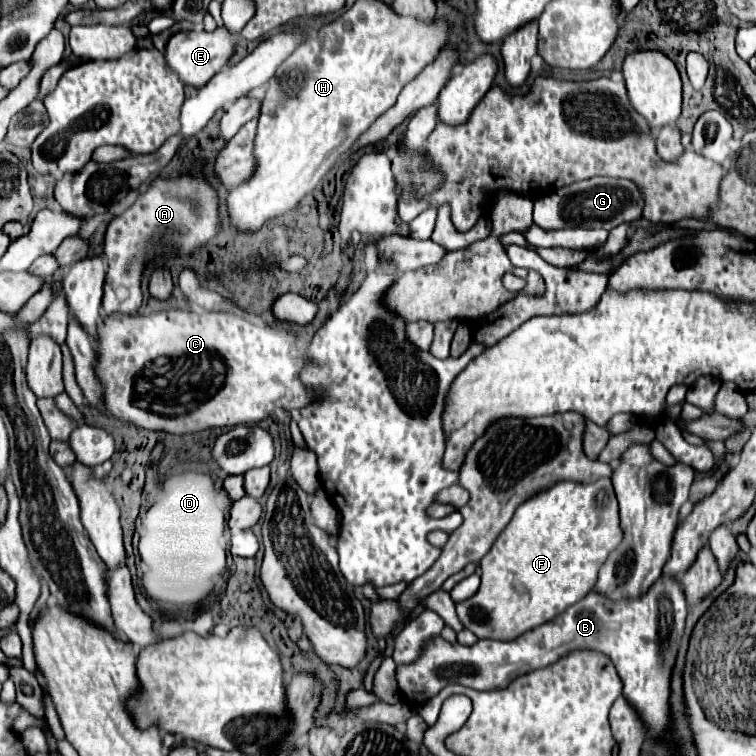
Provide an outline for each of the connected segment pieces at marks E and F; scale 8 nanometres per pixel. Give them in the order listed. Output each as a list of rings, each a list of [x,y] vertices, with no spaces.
[[[216,28],[214,32],[192,30],[192,32],[178,32],[168,40],[164,50],[164,60],[168,68],[178,74],[184,86],[202,88],[204,84],[208,84],[208,80],[214,74],[218,74],[228,64],[232,54],[234,54],[234,42],[226,28]]]
[[[600,478],[598,482],[590,482],[590,484],[580,484],[580,482],[558,482],[554,484],[552,488],[544,490],[542,494],[534,496],[532,500],[526,500],[524,504],[520,504],[512,516],[512,520],[508,522],[508,526],[500,532],[500,536],[496,538],[496,542],[492,544],[490,552],[480,560],[480,568],[482,568],[482,584],[480,584],[480,590],[470,598],[470,600],[464,600],[464,602],[458,602],[456,604],[456,612],[460,616],[460,622],[464,624],[466,630],[474,632],[478,638],[492,638],[492,640],[514,640],[518,638],[520,634],[540,626],[540,624],[546,624],[550,622],[554,616],[558,616],[560,612],[564,612],[568,606],[572,606],[574,602],[582,600],[594,586],[596,578],[598,578],[598,570],[600,566],[608,560],[610,552],[614,552],[614,548],[618,548],[618,544],[622,542],[624,538],[624,532],[620,528],[620,516],[618,516],[618,502],[616,502],[616,496],[614,496],[614,490],[612,490],[612,484],[610,484],[610,478]]]

